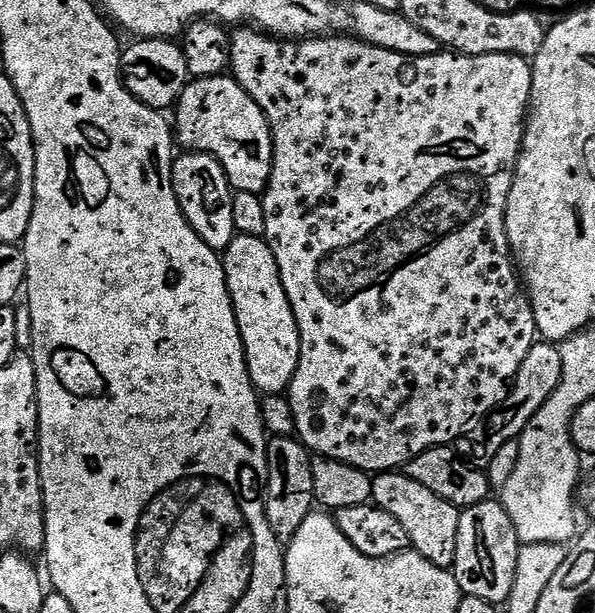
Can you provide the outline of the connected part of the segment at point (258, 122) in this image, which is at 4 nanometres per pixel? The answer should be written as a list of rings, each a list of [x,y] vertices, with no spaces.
[[[231,76],[215,78],[194,78],[177,101],[175,107],[175,138],[181,142],[186,151],[198,154],[210,154],[219,160],[223,172],[227,172],[229,185],[236,192],[251,192],[262,195],[269,183],[271,168],[273,167],[273,137],[267,116],[251,96]]]

